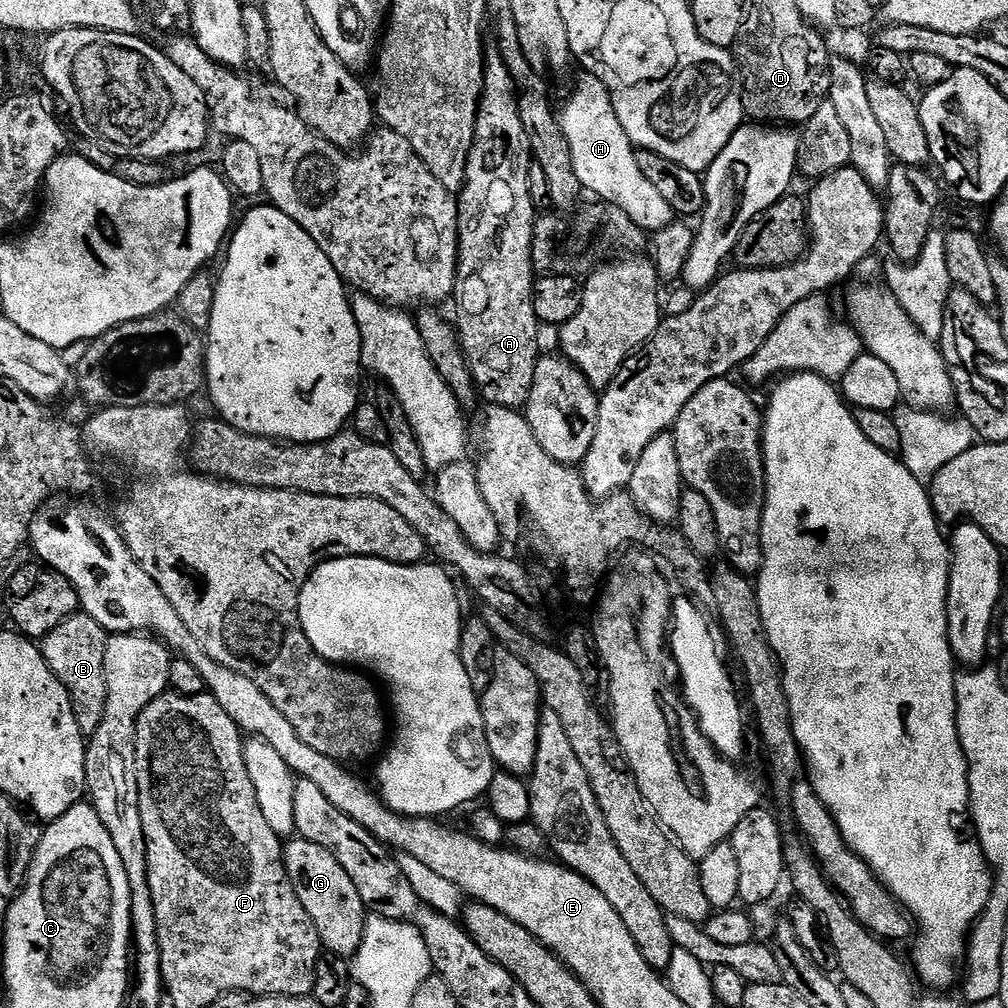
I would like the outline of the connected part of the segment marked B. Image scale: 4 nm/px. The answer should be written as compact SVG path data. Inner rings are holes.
M82 610L75 616L66 618L62 626L54 626L50 634L42 637L39 645L44 661L50 666L52 673L62 682L72 699L74 718L78 722L80 731L85 737L91 738L102 726L102 718L106 714L106 698L108 697L108 683L106 682L106 642L109 632L94 618L90 618Z

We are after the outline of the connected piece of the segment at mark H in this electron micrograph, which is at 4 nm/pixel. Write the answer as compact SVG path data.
M584 74L584 77L573 86L564 109L561 107L558 115L562 130L566 134L566 142L570 142L570 158L574 162L574 174L578 174L578 182L585 193L593 192L596 195L593 197L597 201L618 206L618 210L630 214L632 221L649 234L655 234L674 223L670 202L666 202L666 198L662 198L662 194L658 194L658 189L648 181L646 174L642 174L642 169L638 167L637 149L618 122L606 86L595 74Z

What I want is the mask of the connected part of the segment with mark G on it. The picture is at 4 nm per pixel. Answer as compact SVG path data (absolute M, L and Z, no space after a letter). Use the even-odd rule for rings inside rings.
M292 838L284 844L284 865L298 894L298 902L306 906L306 914L310 914L318 930L323 951L345 958L355 956L362 946L366 909L362 894L358 894L354 882L350 882L350 874L338 866L338 858L314 842Z

